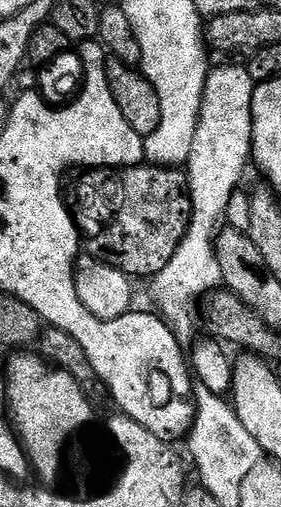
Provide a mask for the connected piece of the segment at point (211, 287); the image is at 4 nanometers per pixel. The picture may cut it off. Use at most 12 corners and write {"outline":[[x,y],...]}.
{"outline":[[242,63],[208,71],[185,165],[189,230],[150,281],[184,346],[223,284],[215,239],[252,163]]}

